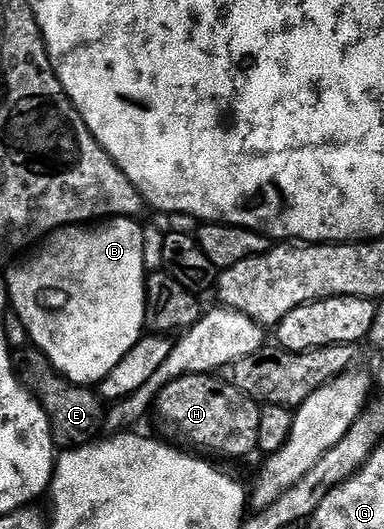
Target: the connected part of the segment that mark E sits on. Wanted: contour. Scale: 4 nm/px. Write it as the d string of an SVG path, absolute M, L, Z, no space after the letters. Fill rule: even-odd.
M27 349L18 356L17 367L24 387L45 409L56 444L60 448L83 447L98 440L105 427L105 403L90 386L71 383L38 349ZM24 354L24 355L23 355ZM92 391L92 392L91 392ZM99 430L101 432L99 432Z

